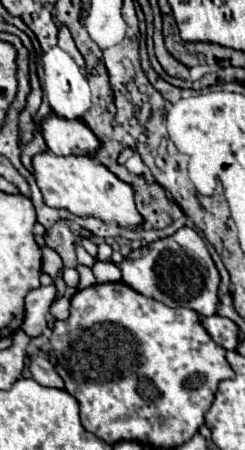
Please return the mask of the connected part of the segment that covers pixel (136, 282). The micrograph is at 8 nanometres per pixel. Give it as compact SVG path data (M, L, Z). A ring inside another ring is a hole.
M179 228L173 236L147 246L141 258L127 258L121 266L123 282L143 296L155 298L171 308L191 308L201 316L213 316L217 310L219 272L207 252L203 238L193 228Z

